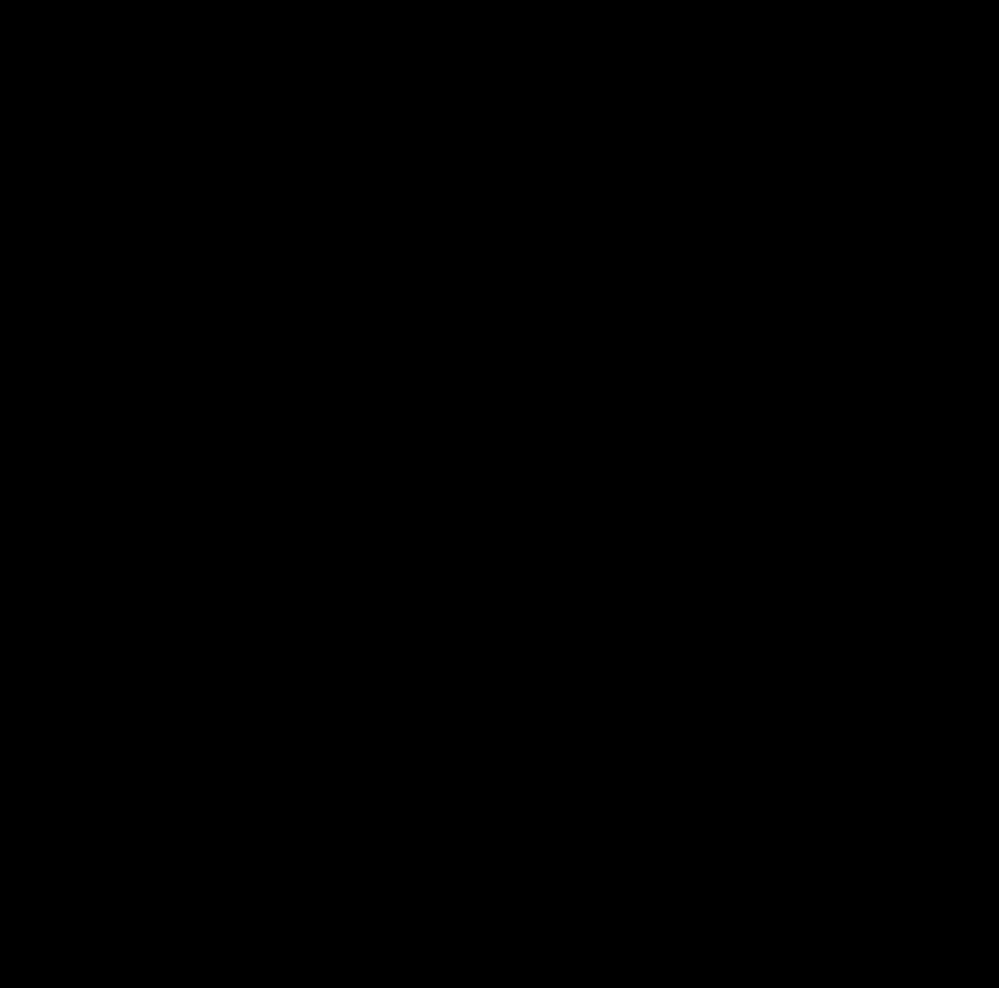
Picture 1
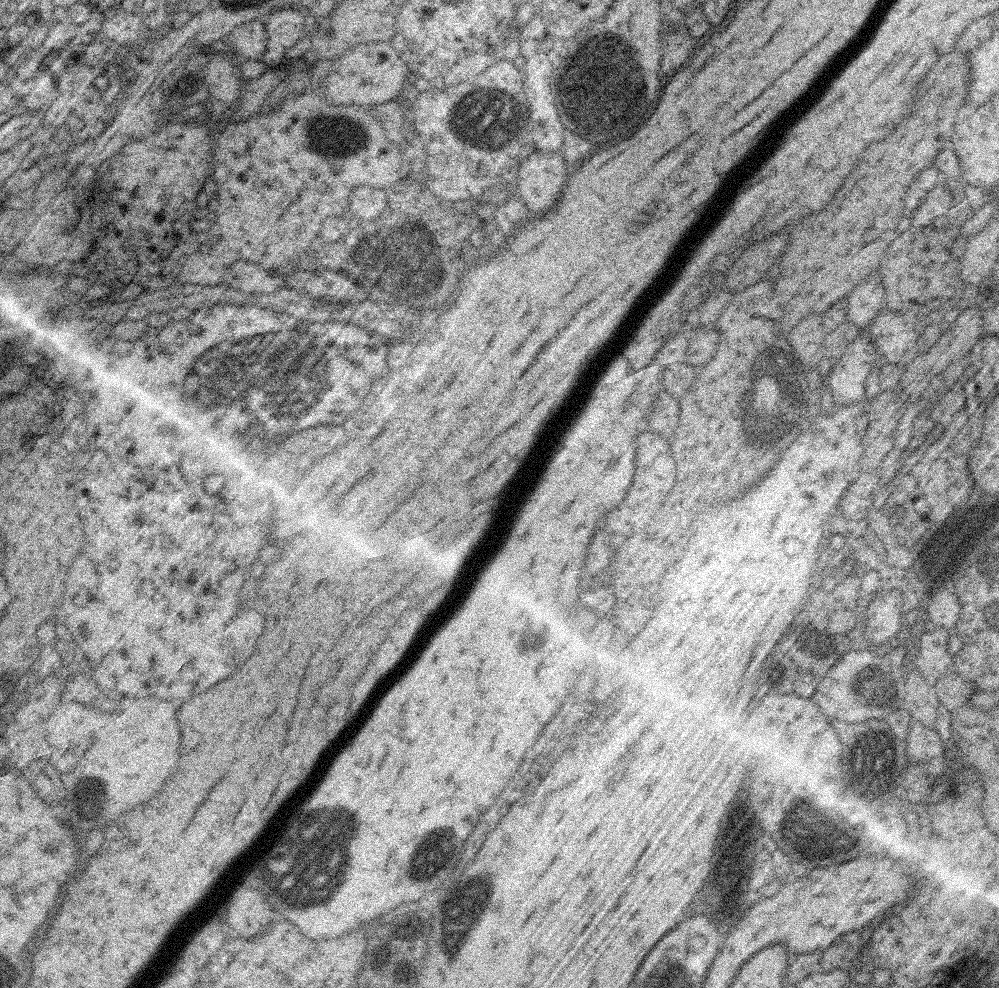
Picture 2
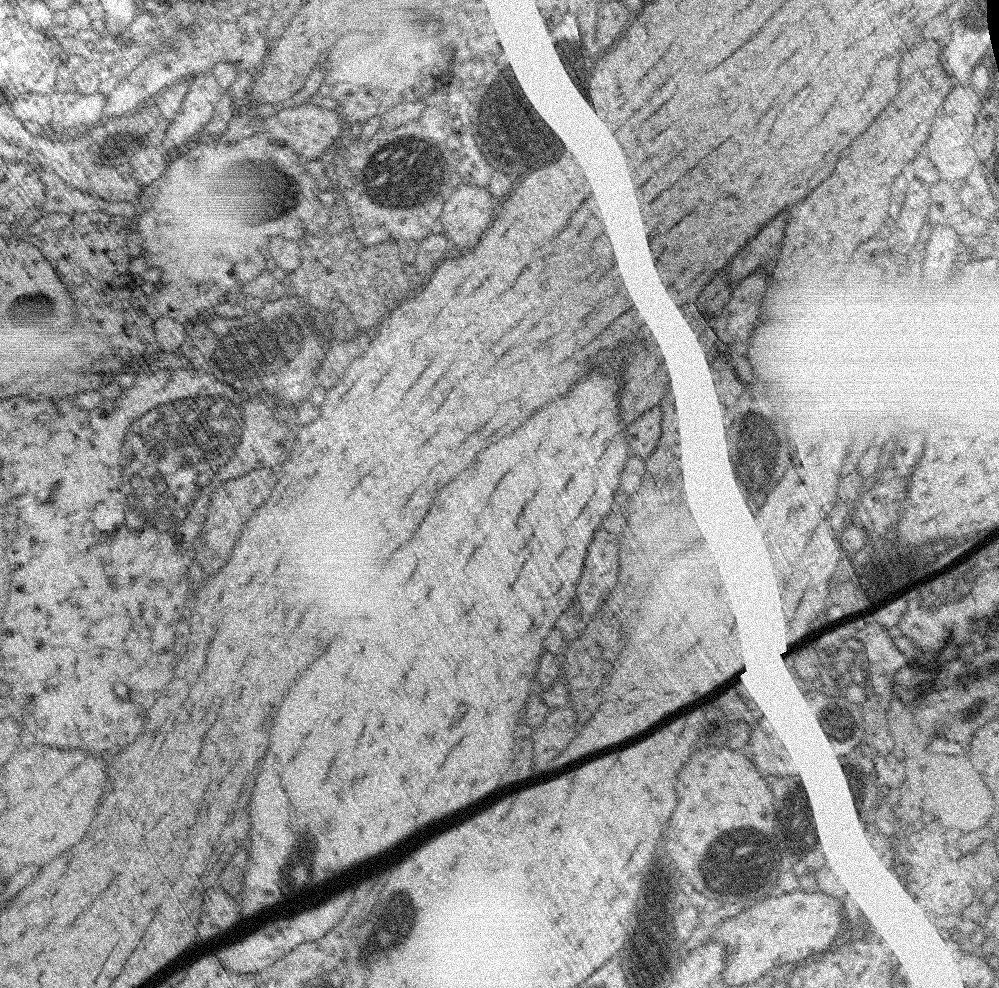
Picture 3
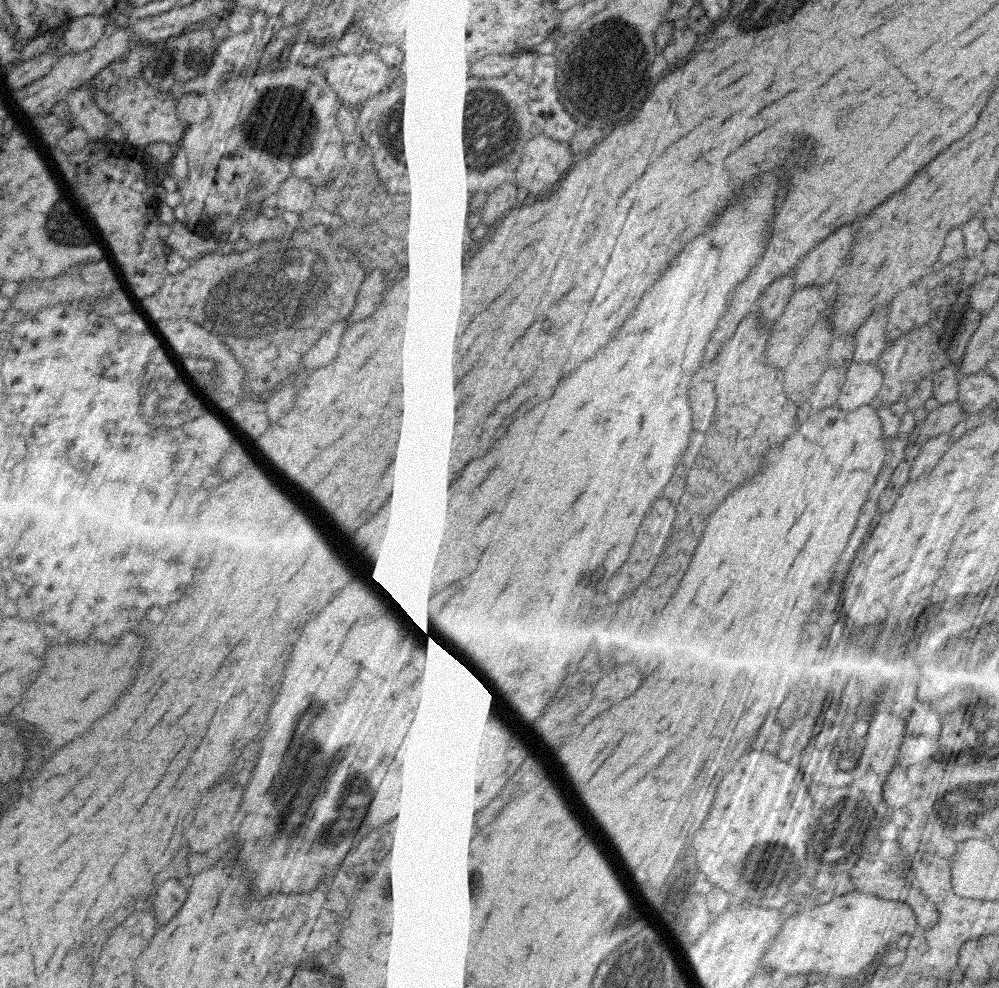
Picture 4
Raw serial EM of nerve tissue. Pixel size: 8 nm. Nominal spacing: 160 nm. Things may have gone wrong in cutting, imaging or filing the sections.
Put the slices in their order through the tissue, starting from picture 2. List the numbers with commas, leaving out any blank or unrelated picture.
2, 3, 4

